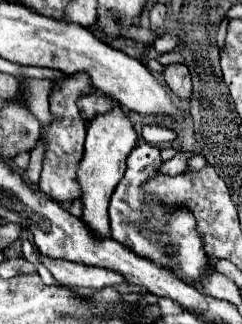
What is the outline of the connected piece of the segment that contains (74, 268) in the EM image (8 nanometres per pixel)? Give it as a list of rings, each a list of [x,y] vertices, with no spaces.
[[[42,256],[42,262],[52,272],[56,282],[62,286],[86,286],[86,288],[104,288],[114,284],[128,284],[128,280],[122,274],[116,274],[108,268],[98,266],[84,266],[76,262],[64,262]]]

